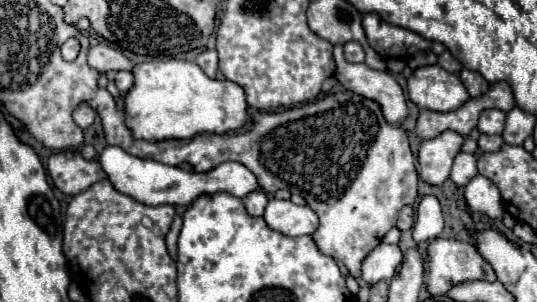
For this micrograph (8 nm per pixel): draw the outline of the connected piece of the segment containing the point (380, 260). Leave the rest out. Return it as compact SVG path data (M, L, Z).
M378 244L362 262L362 278L368 284L390 280L402 262L402 252L394 244Z

